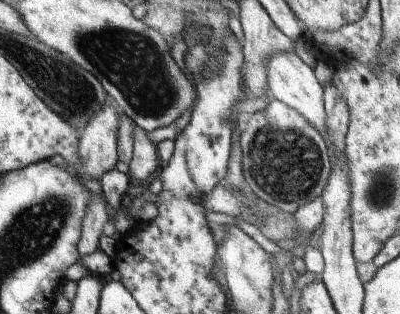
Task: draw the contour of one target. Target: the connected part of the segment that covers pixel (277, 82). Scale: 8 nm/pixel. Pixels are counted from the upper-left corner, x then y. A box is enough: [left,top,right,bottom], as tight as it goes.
[267,52,327,140]

